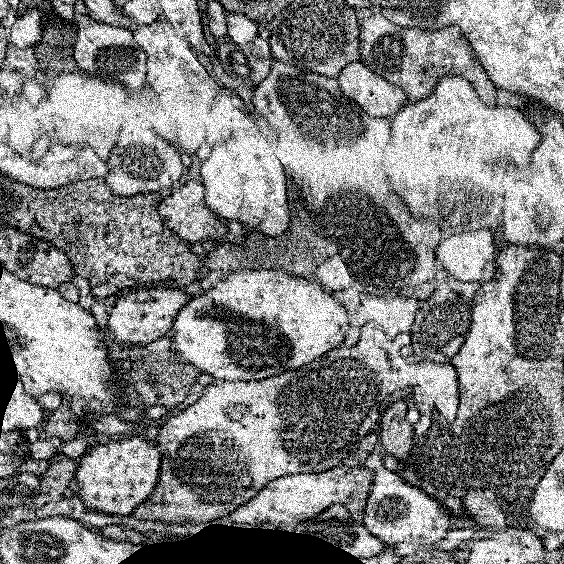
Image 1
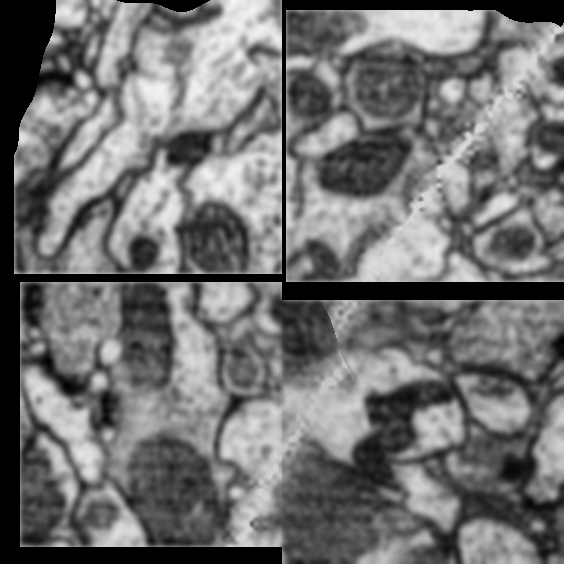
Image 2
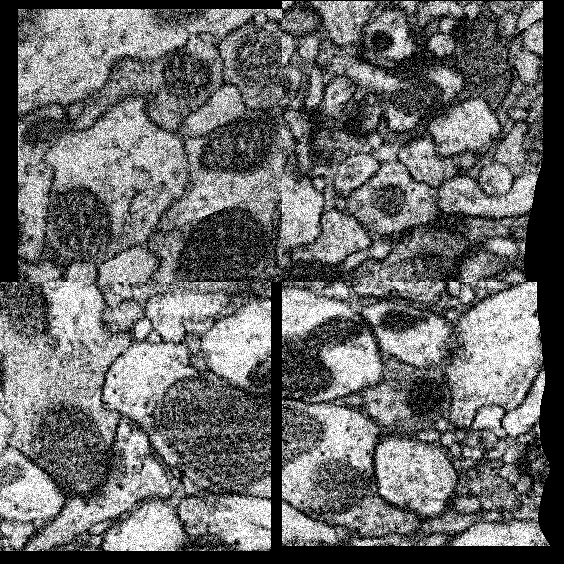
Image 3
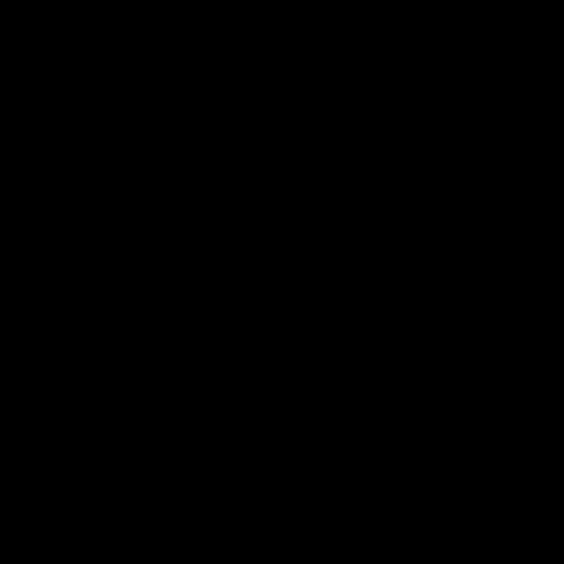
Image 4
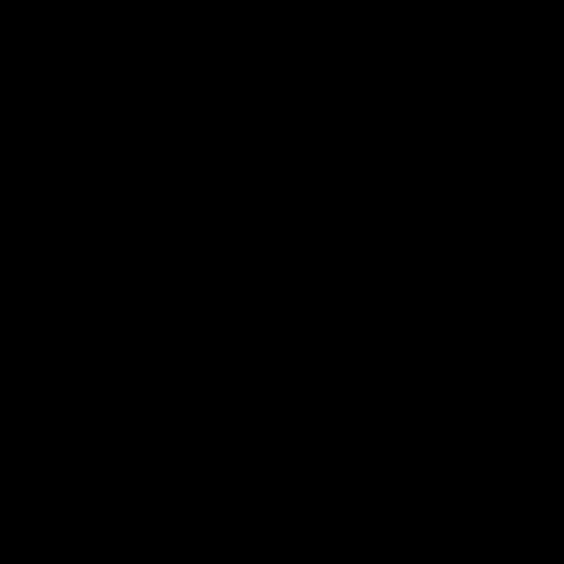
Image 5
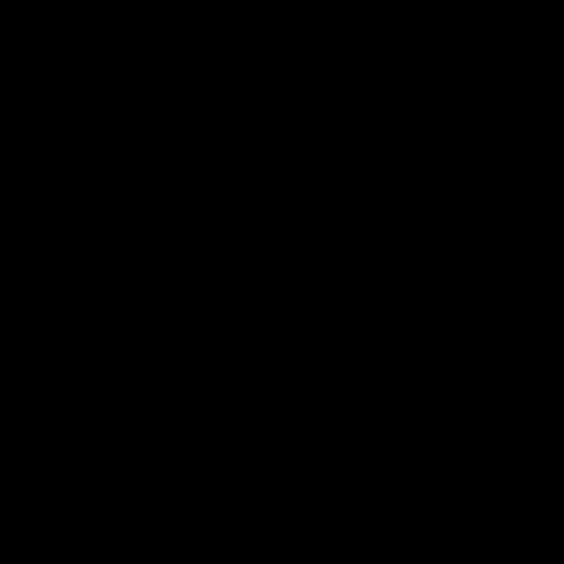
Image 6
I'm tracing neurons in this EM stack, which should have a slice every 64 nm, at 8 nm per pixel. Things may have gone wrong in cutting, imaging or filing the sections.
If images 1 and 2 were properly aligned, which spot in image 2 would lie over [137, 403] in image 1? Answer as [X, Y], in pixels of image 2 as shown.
[488, 488]

